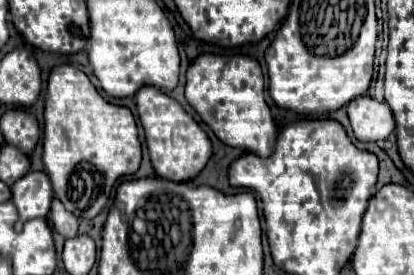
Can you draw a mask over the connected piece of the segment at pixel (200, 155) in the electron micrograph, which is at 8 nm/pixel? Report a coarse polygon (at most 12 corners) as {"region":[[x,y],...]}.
{"region":[[159,88],[135,94],[159,178],[193,180],[211,142]]}

